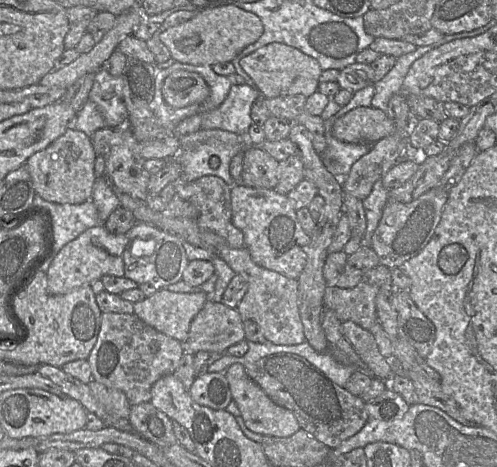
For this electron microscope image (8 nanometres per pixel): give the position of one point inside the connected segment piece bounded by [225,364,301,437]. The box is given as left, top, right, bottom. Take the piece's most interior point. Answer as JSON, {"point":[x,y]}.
{"point":[261,415]}

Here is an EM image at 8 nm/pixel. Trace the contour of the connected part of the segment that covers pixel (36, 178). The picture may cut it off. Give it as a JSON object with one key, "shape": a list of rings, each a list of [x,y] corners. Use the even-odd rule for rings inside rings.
{"shape":[[[69,127],[45,149],[28,158],[25,165],[31,175],[35,192],[44,200],[58,204],[80,204],[92,198],[97,155],[90,137]]]}

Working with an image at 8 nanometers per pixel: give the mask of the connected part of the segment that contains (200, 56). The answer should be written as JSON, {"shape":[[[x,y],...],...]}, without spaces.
{"shape":[[[234,4],[201,8],[190,20],[161,32],[160,39],[169,49],[171,59],[191,65],[232,62],[241,50],[256,42],[263,34],[260,18]]]}

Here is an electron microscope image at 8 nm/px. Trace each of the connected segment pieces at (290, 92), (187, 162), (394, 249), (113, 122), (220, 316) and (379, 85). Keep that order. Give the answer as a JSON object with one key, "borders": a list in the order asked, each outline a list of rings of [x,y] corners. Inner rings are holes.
{"borders":[[[[277,42],[267,44],[243,57],[240,65],[266,99],[303,95],[307,97],[305,109],[315,116],[321,116],[329,103],[329,98],[318,91],[319,78],[323,71],[318,61],[292,46]]],[[[205,101],[200,104],[201,112],[181,121],[174,129],[174,135],[179,138],[181,151],[177,154],[177,160],[182,165],[181,181],[192,182],[203,176],[216,176],[221,178],[227,185],[235,184],[230,174],[231,159],[238,153],[244,151],[244,137],[221,129],[201,129],[202,113],[210,111],[205,108]],[[212,157],[220,159],[217,168],[210,166]]],[[[434,187],[409,203],[388,201],[381,219],[371,238],[371,247],[379,257],[379,263],[389,269],[401,267],[403,263],[417,255],[431,239],[440,219],[442,210],[448,198],[448,193],[439,187]]],[[[102,67],[95,73],[89,100],[101,111],[106,127],[129,125],[129,114],[123,97],[122,76],[113,76]]],[[[208,300],[192,320],[187,339],[181,343],[184,354],[195,355],[199,351],[224,354],[230,346],[243,340],[245,340],[243,320],[237,310],[229,308],[221,302],[216,303]]],[[[444,35],[431,45],[419,46],[415,51],[396,58],[393,68],[381,80],[374,83],[375,93],[371,106],[387,113],[391,97],[400,92],[404,78],[414,61],[433,48],[452,40],[453,35]]]]}

